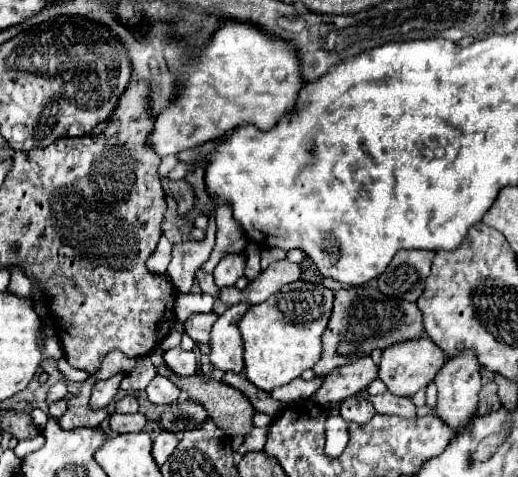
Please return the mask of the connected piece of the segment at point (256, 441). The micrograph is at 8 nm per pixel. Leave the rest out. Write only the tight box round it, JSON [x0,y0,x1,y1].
[237,427,267,455]

